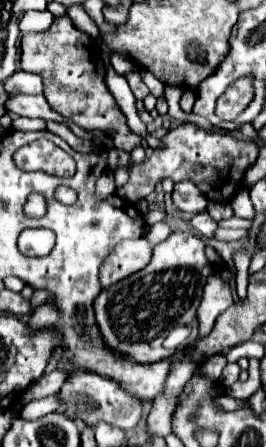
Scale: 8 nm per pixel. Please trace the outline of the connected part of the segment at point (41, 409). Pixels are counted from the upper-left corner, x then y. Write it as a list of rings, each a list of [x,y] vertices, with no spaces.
[[[48,396],[42,400],[34,400],[30,404],[26,404],[20,412],[22,420],[38,420],[42,416],[46,416],[48,412],[60,412],[60,402],[56,402],[56,396]]]

